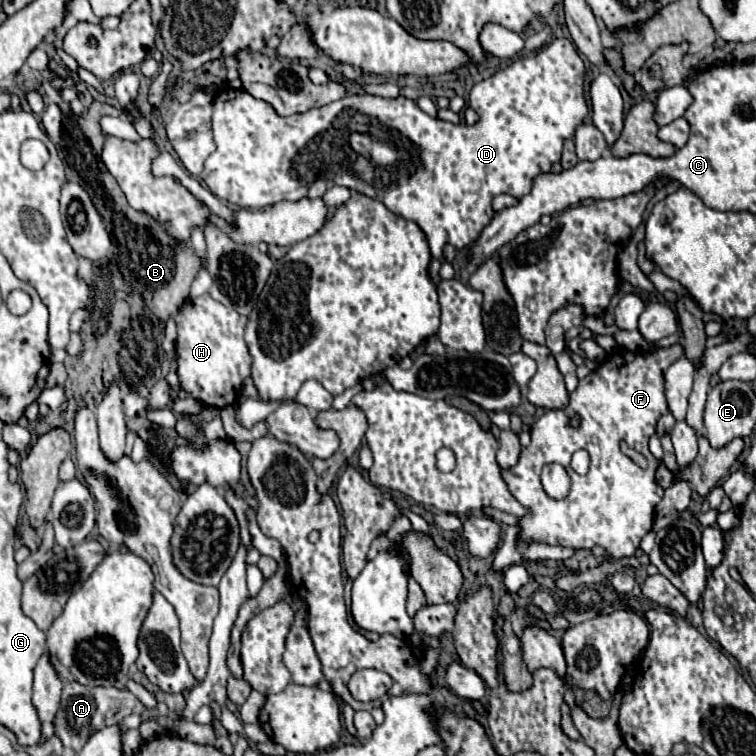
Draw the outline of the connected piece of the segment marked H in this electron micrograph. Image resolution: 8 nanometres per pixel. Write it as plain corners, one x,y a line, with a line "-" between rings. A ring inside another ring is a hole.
209,294
187,300
175,316
177,322
177,376
181,390
191,398
225,408
237,402
243,380
251,374
251,356
243,340
247,318
215,302

